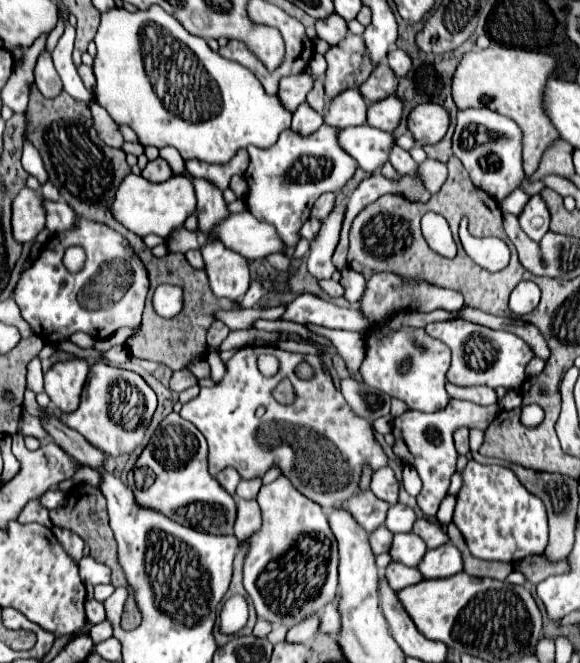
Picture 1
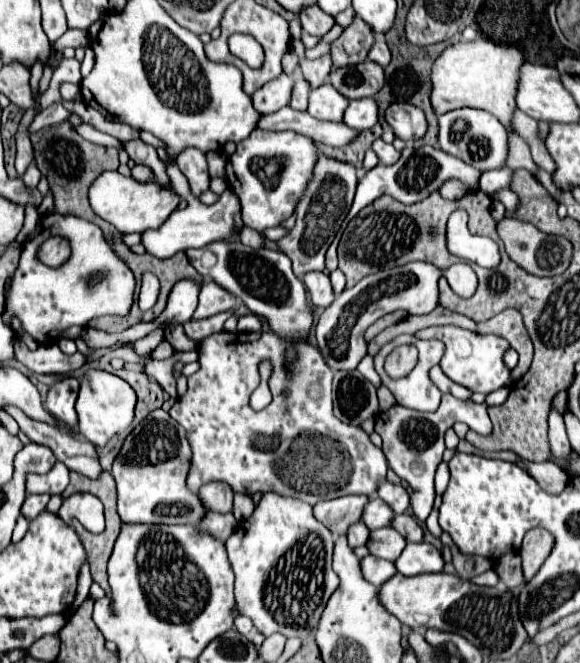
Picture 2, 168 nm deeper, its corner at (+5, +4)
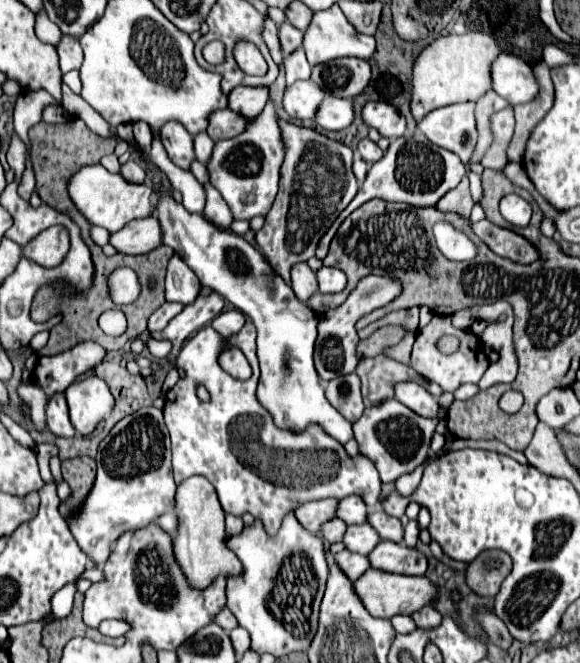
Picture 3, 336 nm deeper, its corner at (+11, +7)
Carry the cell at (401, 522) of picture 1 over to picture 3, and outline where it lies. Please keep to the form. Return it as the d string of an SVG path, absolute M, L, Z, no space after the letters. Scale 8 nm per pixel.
M350 495L350 497L344 497L338 501L336 517L342 519L344 523L348 523L348 525L364 523L366 515L368 515L368 509L366 509L364 501L360 501L358 495Z

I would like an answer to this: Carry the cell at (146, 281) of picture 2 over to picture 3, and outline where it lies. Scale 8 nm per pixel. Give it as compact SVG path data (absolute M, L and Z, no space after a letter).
M120 267L114 269L108 277L108 295L116 305L128 305L138 297L138 277L132 269L128 267Z

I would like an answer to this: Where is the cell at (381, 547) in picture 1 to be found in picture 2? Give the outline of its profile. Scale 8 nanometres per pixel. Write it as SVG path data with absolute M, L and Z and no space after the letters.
M358 522L358 524L350 526L350 530L348 530L348 544L352 548L366 546L368 540L370 540L370 528L364 522Z

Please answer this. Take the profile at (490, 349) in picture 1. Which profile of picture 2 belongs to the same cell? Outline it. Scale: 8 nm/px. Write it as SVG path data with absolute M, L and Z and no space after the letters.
M442 324L442 326L430 326L424 330L418 330L414 334L420 340L432 340L438 338L446 344L446 354L440 362L442 372L454 380L460 386L470 388L472 392L494 392L502 386L510 386L512 384L512 370L504 364L504 354L510 348L510 344L502 338L502 336L494 336L494 334L476 334L472 330L464 330L452 324Z

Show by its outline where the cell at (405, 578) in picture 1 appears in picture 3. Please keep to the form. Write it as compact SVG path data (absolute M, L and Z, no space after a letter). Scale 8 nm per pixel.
M342 549L340 553L336 553L334 561L350 581L356 581L356 577L360 577L366 569L370 569L366 557L360 557L356 553L348 553L348 549Z

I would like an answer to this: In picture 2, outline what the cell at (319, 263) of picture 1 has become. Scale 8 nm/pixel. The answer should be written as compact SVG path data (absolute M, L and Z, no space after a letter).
M320 154L320 160L314 170L314 180L310 188L306 190L302 204L298 204L296 208L296 226L290 230L288 236L278 240L280 250L292 260L292 270L298 278L302 278L308 272L324 270L326 250L332 244L340 228L340 222L346 218L346 212L350 210L356 184L358 184L358 178L356 178L354 166Z

